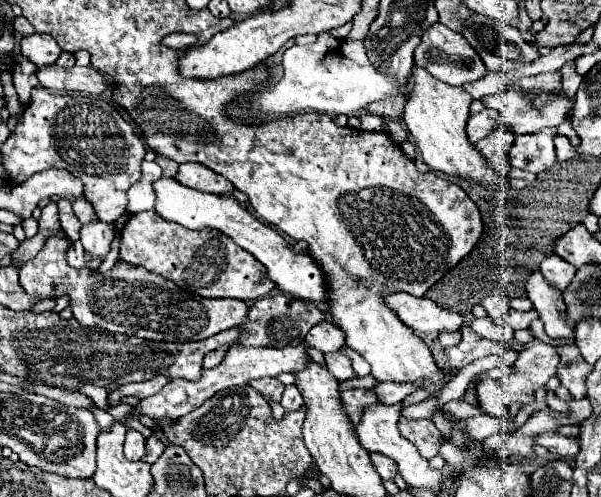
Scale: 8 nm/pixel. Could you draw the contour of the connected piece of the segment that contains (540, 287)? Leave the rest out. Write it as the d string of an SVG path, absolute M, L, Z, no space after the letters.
M539 269L533 271L533 275L525 283L527 297L533 301L541 321L545 323L545 331L551 339L573 339L575 329L569 327L565 319L565 303L551 285L543 279Z

